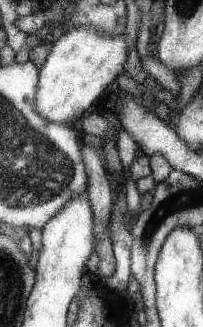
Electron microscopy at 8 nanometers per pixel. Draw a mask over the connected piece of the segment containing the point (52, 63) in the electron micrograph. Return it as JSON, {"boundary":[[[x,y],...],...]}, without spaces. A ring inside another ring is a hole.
{"boundary":[[[72,29],[65,32],[53,46],[40,70],[40,82],[34,101],[34,110],[48,122],[75,125],[75,120],[83,116],[83,112],[103,94],[107,84],[111,84],[123,71],[123,62],[126,62],[126,44],[123,37],[105,39],[89,30]]]}

